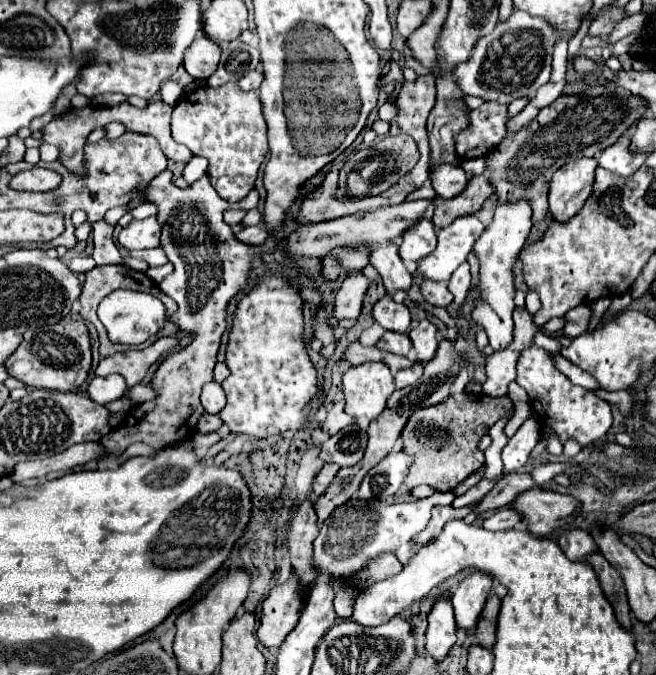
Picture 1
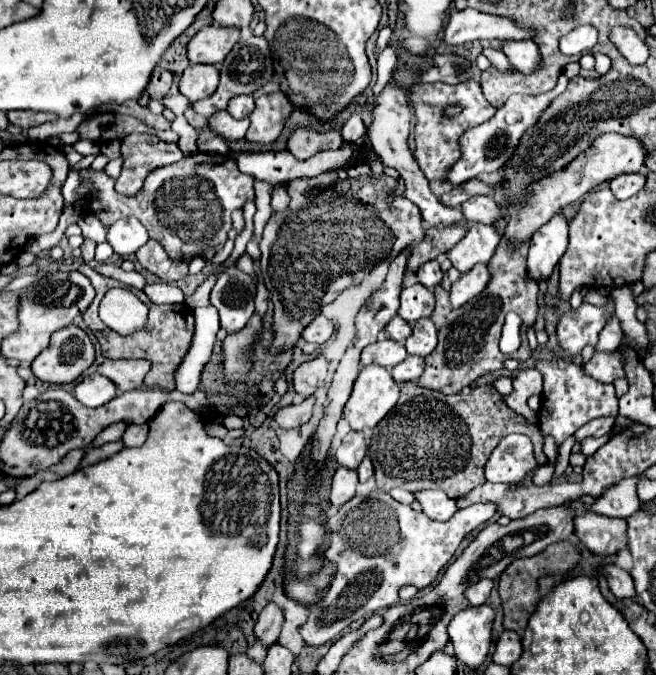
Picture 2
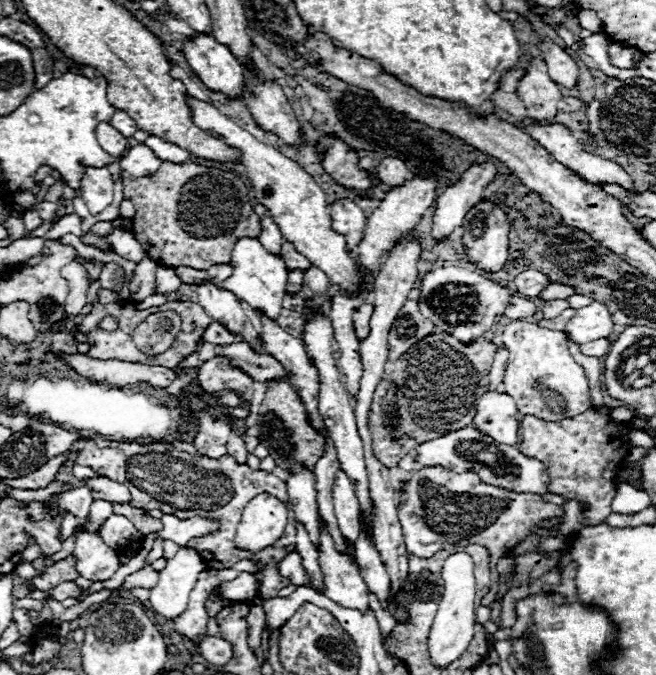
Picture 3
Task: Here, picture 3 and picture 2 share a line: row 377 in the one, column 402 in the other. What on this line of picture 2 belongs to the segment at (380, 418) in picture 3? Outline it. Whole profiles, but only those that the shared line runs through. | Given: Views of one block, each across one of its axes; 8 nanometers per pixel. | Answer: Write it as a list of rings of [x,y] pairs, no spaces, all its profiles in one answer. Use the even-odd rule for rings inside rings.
[[[408,382],[400,390],[396,406],[376,424],[370,440],[376,484],[384,492],[392,488],[404,488],[408,492],[444,490],[450,498],[458,500],[486,482],[484,464],[492,448],[510,432],[526,434],[534,444],[536,462],[548,462],[538,424],[528,422],[504,406],[502,396],[492,386],[476,386],[470,394],[446,396]]]

